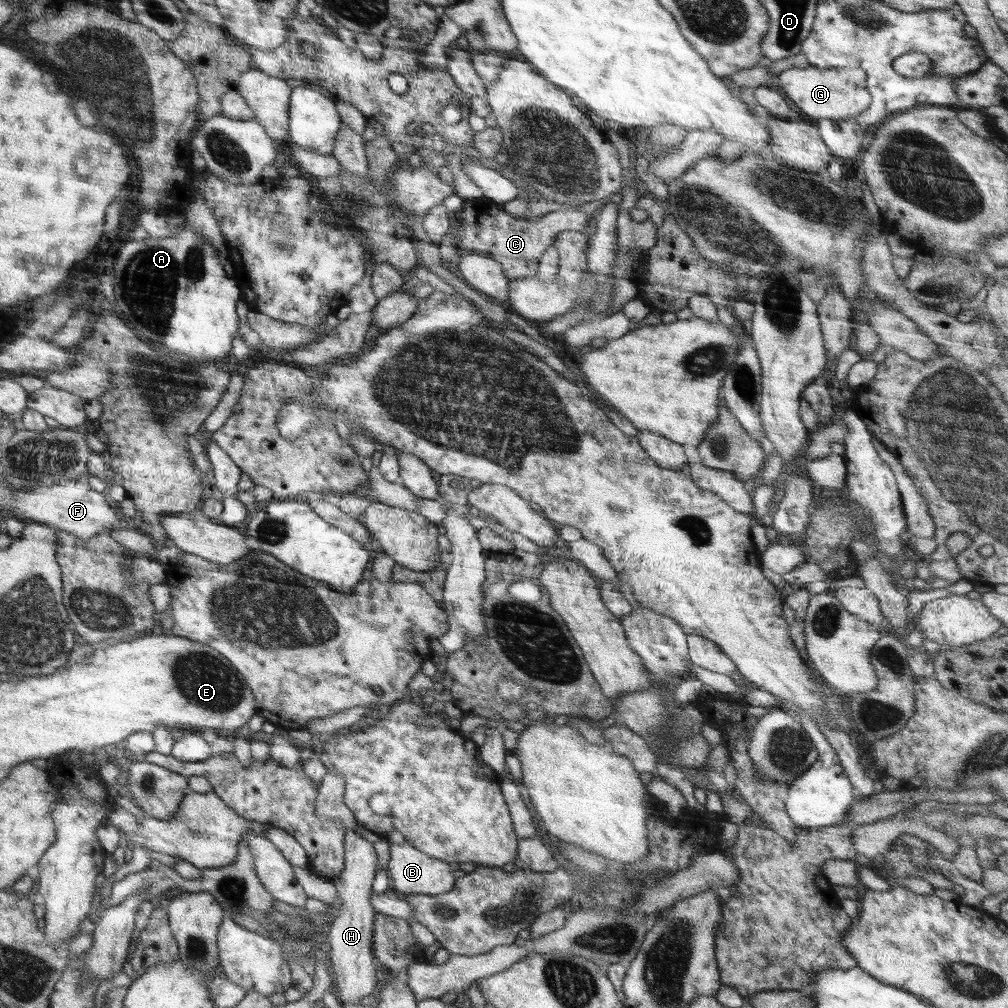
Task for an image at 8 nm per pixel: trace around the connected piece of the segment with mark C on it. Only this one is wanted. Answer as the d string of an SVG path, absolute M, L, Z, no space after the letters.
M484 196L464 199L462 209L448 213L449 228L454 228L454 236L459 246L457 253L460 257L472 253L488 255L503 265L503 272L510 281L535 276L541 256L560 232L589 232L595 218L576 208L553 211L542 218L531 215L514 218L498 206L490 206L490 203L491 200Z

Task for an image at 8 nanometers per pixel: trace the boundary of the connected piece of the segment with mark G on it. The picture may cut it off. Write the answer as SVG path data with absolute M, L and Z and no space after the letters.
M810 65L808 68L786 68L778 75L778 88L782 88L787 99L792 100L813 120L850 120L860 116L871 104L866 71L856 66L821 69Z

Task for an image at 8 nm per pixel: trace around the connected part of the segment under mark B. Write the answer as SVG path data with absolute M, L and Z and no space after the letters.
M366 828L360 829L357 833L362 837L362 839L366 839L366 841L372 843L372 845L374 845L376 842L388 842L391 857L388 861L386 869L387 874L391 878L391 889L400 891L406 895L437 895L452 890L458 873L452 871L448 862L444 862L438 858L432 858L431 856L420 852L420 850L412 847L412 845L410 845L406 839L402 846L397 846L389 841L389 836L374 834Z

